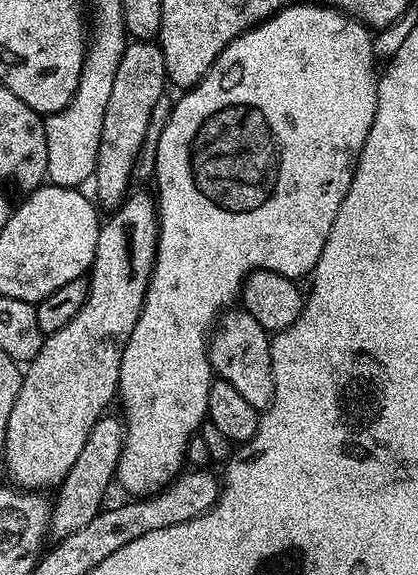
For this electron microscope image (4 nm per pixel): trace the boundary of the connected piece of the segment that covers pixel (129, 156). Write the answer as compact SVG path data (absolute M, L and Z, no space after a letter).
M127 41L124 56L120 56L120 65L116 70L115 83L112 84L111 99L108 100L104 114L100 145L97 153L96 168L92 179L95 201L107 210L120 206L127 197L130 178L140 154L140 148L148 137L150 118L156 102L165 95L168 79L164 52L157 41Z

